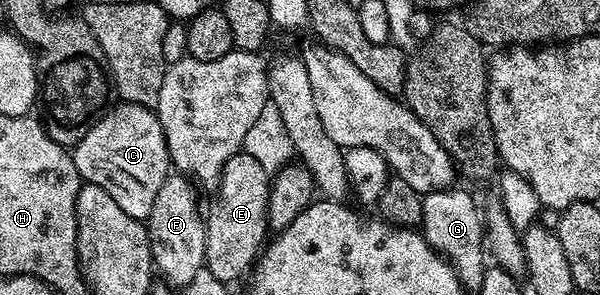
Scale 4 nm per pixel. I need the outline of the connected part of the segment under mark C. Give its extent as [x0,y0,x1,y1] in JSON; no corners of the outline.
[72,102,172,221]

